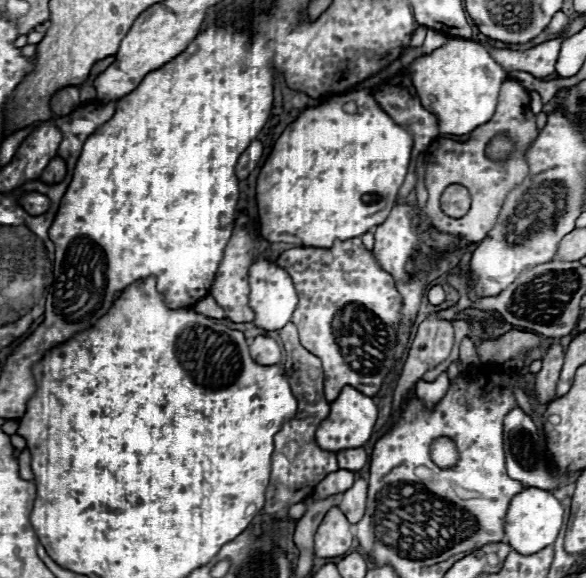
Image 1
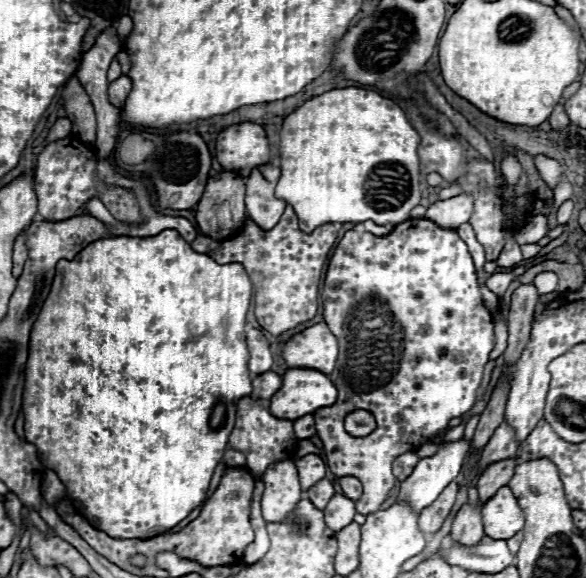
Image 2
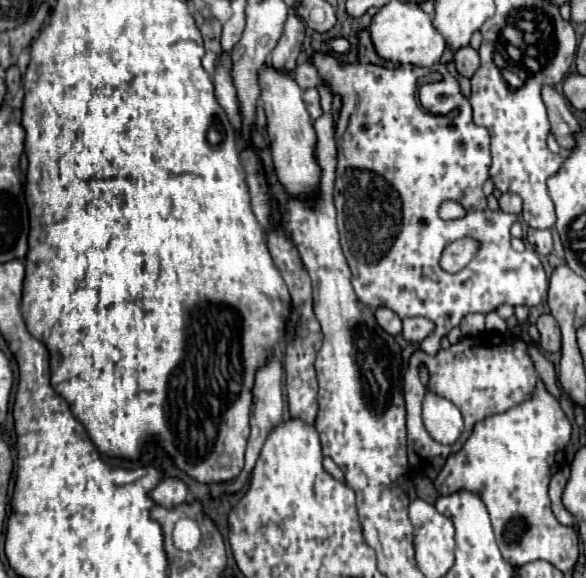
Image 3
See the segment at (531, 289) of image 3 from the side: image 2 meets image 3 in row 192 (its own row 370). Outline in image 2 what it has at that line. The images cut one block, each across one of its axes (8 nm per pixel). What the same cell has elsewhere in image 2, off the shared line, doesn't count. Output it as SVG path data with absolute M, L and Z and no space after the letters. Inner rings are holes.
M420 218L420 220L406 220L402 224L396 224L394 230L386 236L374 236L370 232L358 234L356 230L350 230L344 234L344 238L338 242L330 264L328 264L328 272L326 272L326 280L324 280L324 292L322 292L322 300L324 300L324 320L328 324L328 328L332 330L332 334L338 338L338 346L340 346L340 354L338 354L338 362L334 372L330 374L330 380L336 384L338 388L338 402L326 410L316 410L314 412L314 420L316 420L316 430L318 436L324 444L324 452L326 452L326 462L328 468L332 470L332 474L336 476L354 476L362 482L364 486L364 494L362 498L356 502L356 510L360 514L370 514L376 512L380 508L380 504L386 500L388 492L394 486L394 474L392 474L392 462L394 458L398 458L404 452L416 452L420 446L432 442L432 438L436 434L440 434L442 430L448 428L448 422L452 418L462 416L464 412L468 412L474 402L476 402L476 392L480 388L482 376L484 376L484 364L488 362L488 354L494 348L494 322L492 322L492 314L490 310L484 306L480 288L478 288L478 278L476 278L476 268L472 262L472 256L466 248L466 244L460 240L456 230L446 230L440 228L438 224ZM354 410L368 410L376 416L376 430L364 438L352 438L346 430L344 430L344 418L348 412Z

